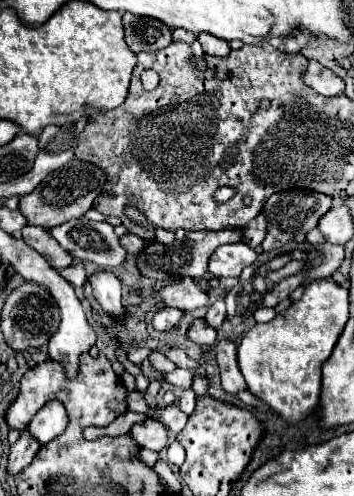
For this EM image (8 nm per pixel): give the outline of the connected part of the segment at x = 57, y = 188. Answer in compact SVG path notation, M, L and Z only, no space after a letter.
M72 160L64 168L48 174L46 180L42 180L34 192L22 196L20 212L24 214L24 218L30 226L40 226L40 228L60 226L72 218L84 216L86 210L90 210L94 198L102 192L104 182L106 182L106 176L100 168L80 162L80 160Z

